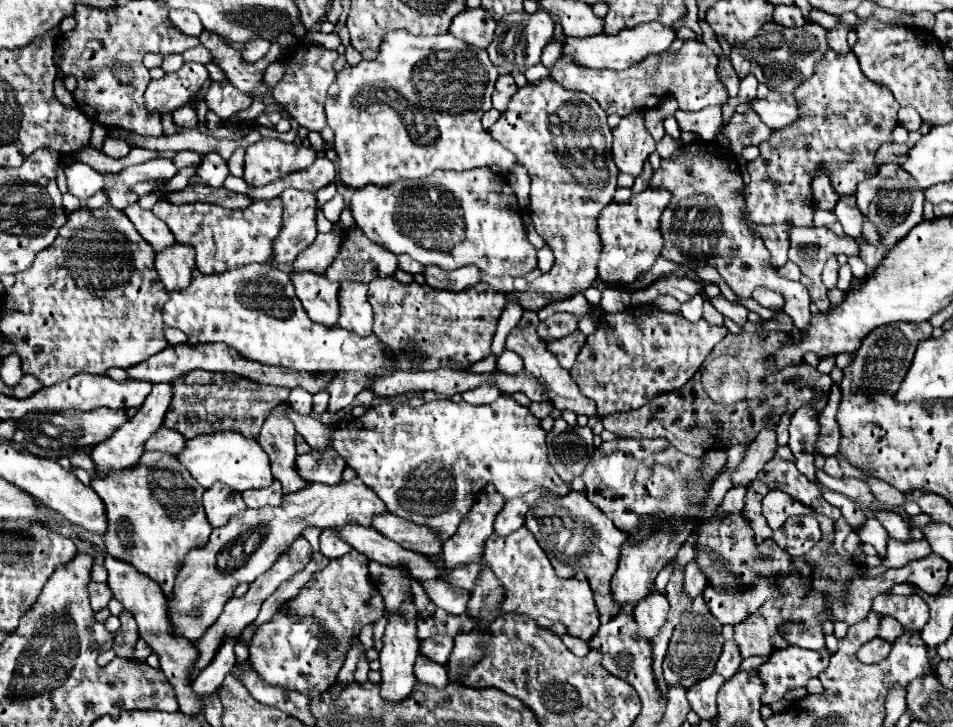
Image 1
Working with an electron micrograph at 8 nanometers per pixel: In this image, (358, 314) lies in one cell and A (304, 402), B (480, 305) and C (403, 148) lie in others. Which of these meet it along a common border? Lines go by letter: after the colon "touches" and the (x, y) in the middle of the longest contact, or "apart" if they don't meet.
A: apart
B: touches (371, 307)
C: apart

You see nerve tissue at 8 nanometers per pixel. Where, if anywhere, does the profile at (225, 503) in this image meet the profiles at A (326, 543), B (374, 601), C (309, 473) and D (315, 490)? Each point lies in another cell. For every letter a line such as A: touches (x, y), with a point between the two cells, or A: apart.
A: apart
B: apart
C: apart
D: touches (230, 519)

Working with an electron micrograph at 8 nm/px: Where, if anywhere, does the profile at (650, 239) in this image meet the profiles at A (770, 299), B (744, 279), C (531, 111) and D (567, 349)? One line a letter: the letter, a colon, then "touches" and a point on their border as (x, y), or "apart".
A: apart
B: touches (661, 214)
C: touches (599, 241)
D: apart

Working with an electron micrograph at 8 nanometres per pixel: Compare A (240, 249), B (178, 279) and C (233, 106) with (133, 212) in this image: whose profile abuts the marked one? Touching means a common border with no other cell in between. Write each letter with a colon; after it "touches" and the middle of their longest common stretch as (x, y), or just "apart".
A: touches (165, 223)
B: touches (167, 248)
C: apart

